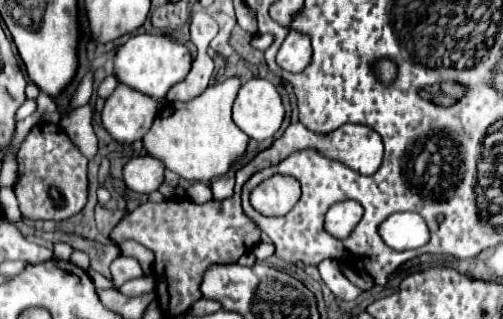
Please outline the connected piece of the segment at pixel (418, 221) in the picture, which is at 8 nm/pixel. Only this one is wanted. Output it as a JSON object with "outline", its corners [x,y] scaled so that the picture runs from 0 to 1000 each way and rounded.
{"outline":[[[829,668],[773,674],[751,715],[761,755],[787,787],[841,774],[853,755],[853,718]]]}

